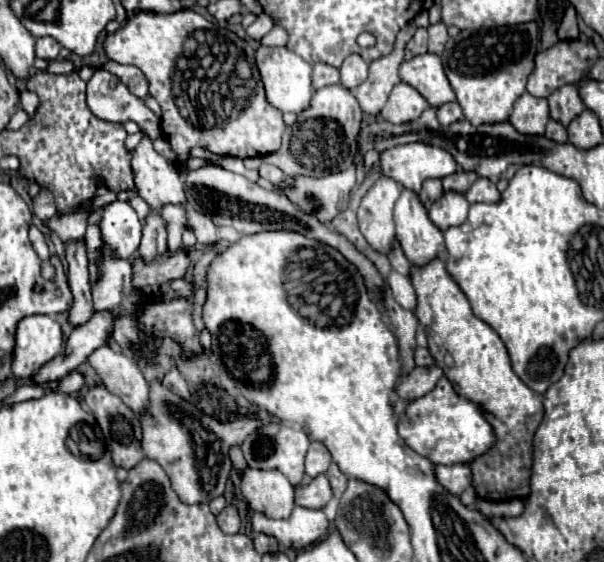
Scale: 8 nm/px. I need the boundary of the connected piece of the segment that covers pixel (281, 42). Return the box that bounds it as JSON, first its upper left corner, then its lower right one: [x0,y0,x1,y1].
[260,26,288,46]

